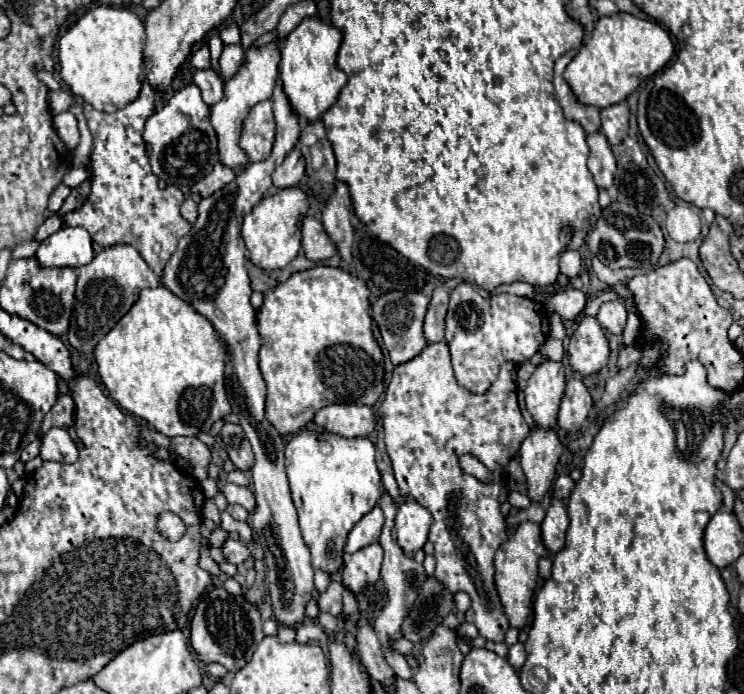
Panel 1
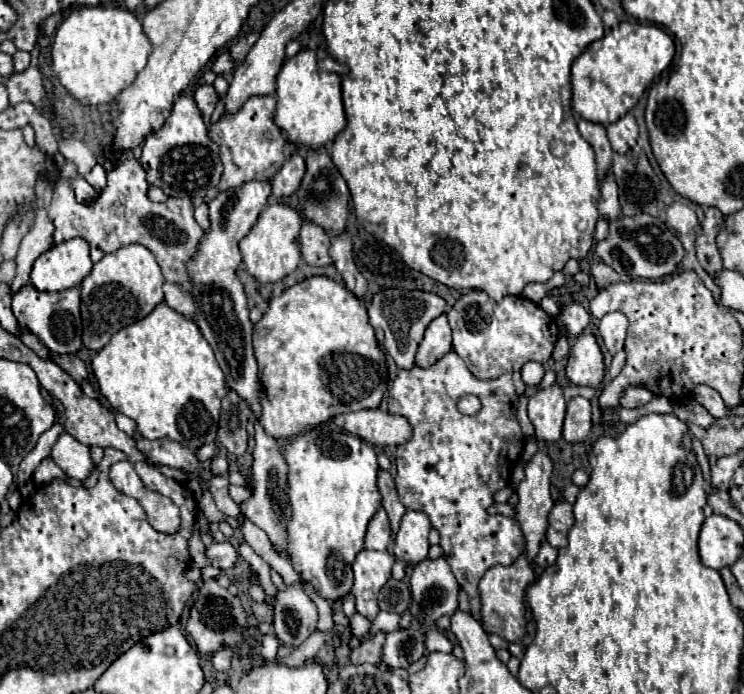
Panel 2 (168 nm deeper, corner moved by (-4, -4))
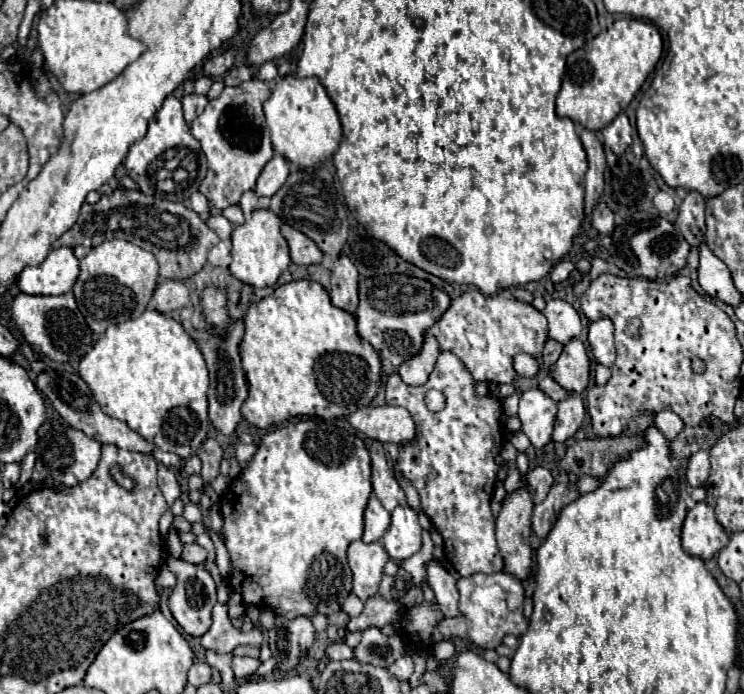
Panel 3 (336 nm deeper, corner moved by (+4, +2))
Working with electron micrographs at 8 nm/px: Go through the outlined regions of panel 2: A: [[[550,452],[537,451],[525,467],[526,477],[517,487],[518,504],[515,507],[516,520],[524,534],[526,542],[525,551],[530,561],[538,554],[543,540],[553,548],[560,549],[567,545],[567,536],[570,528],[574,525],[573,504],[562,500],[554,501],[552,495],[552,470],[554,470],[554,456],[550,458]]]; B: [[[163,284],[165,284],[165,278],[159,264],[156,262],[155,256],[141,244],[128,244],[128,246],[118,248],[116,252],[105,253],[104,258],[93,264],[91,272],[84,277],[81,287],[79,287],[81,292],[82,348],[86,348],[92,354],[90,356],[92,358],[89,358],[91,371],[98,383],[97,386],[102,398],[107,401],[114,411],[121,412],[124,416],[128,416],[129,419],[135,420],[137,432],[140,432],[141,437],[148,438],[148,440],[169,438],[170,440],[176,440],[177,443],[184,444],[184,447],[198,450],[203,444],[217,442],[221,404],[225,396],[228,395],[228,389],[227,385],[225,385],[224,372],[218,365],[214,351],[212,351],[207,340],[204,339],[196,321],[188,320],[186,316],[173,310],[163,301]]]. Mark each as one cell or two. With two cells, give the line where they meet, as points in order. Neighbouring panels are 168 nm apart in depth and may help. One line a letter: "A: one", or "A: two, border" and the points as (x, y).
A: two, border (555, 501), (547, 515), (548, 524), (545, 538)
B: two, border (163, 301), (160, 301), (146, 315), (134, 323), (122, 327), (92, 354)

